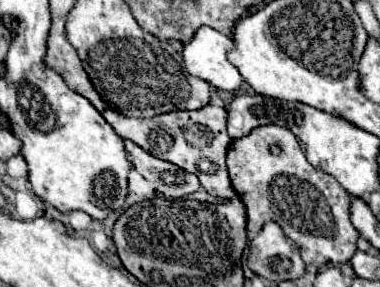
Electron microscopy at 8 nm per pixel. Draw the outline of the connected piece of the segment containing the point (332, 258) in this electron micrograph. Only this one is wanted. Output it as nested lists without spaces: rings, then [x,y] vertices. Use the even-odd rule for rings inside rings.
[[[264,125],[256,127],[250,135],[232,141],[228,147],[228,171],[230,181],[246,205],[248,213],[248,237],[252,239],[266,221],[274,221],[282,227],[298,247],[306,265],[342,265],[356,247],[360,233],[350,223],[350,195],[334,177],[314,169],[294,137],[284,127]],[[270,145],[278,145],[280,153],[274,155]]]

